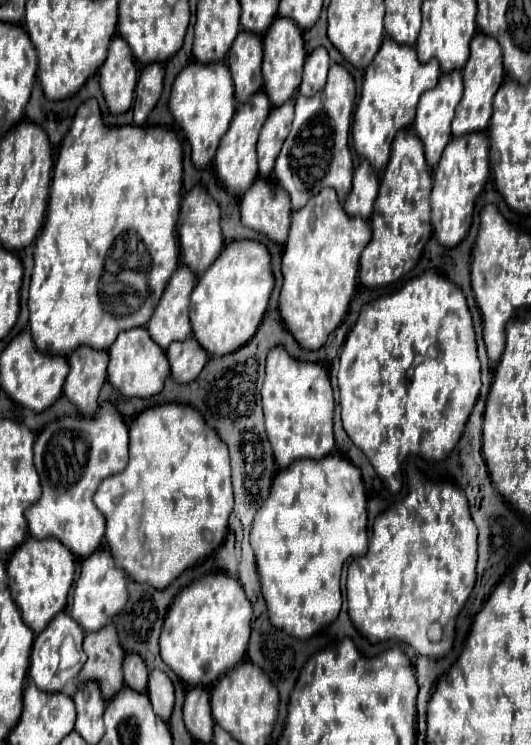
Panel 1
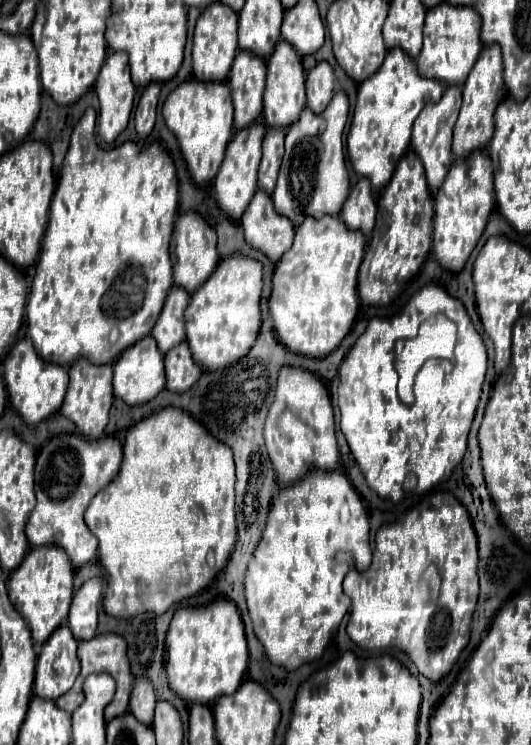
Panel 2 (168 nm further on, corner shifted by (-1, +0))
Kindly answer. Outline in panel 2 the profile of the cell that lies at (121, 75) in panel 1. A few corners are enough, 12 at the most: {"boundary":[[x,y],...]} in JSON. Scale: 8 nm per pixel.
{"boundary":[[110,53],[96,83],[98,135],[128,125],[136,87],[126,53]]}

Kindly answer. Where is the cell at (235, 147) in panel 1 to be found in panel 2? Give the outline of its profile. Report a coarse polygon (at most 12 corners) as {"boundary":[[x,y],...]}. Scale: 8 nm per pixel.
{"boundary":[[262,121],[234,135],[214,179],[216,201],[240,221],[258,185]]}

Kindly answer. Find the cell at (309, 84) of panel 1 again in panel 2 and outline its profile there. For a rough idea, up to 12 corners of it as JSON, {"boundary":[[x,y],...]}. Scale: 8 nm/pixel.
{"boundary":[[322,61],[306,77],[308,109],[322,113],[334,97],[332,67]]}

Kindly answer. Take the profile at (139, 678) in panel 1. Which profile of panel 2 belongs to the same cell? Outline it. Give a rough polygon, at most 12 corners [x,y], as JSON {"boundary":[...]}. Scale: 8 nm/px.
{"boundary":[[136,679],[128,711],[152,727],[156,697],[148,679]]}

